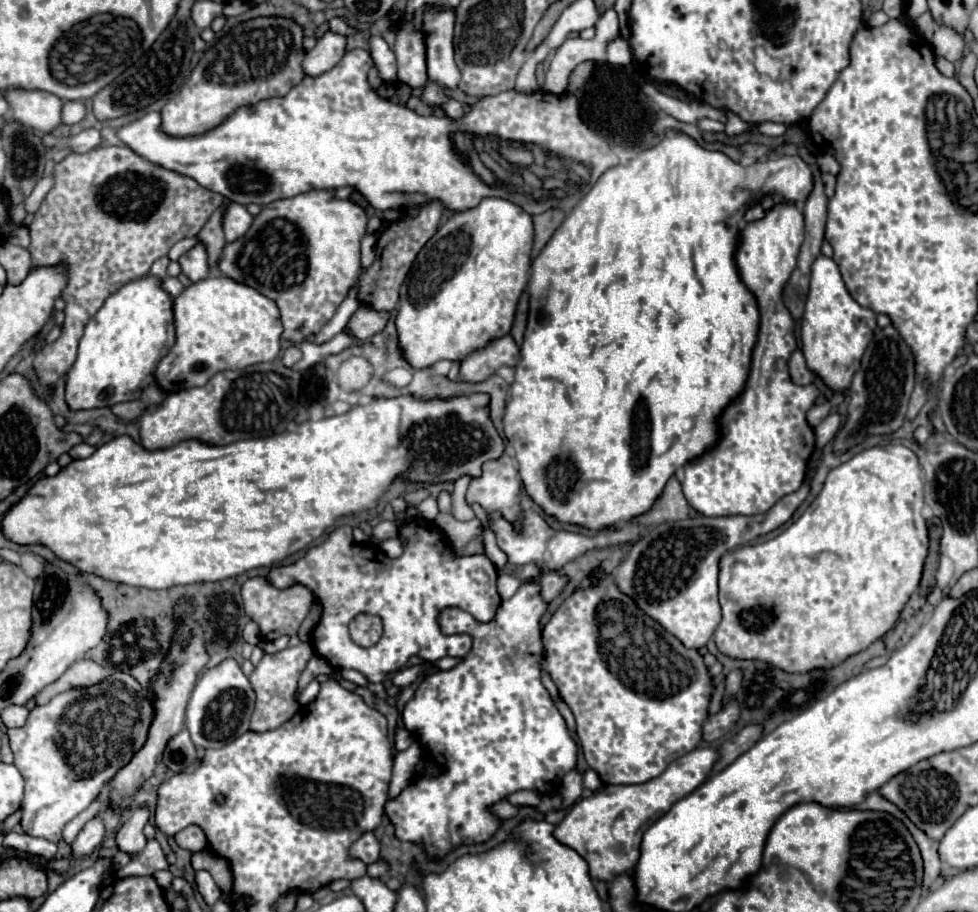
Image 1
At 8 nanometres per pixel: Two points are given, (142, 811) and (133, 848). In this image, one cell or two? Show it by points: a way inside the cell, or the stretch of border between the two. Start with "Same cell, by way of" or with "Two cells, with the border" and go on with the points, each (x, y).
Same cell, by way of (131, 845)

